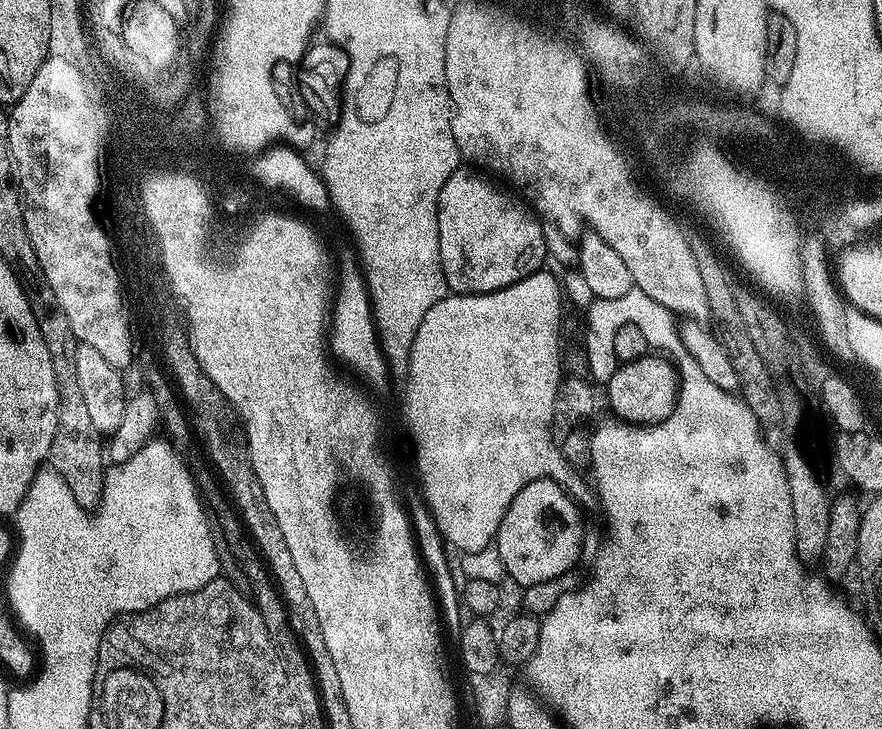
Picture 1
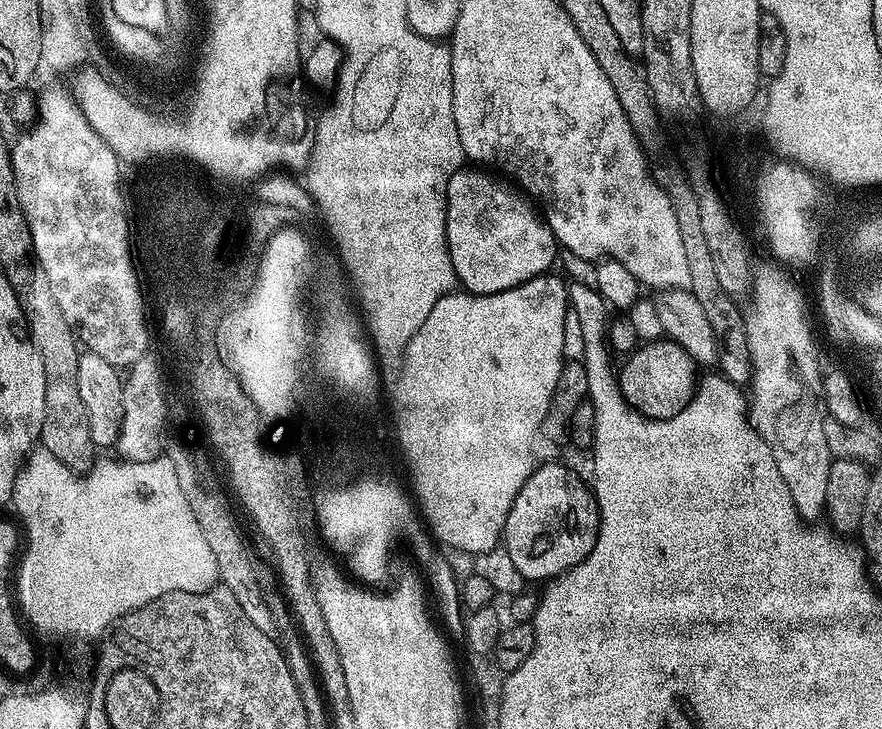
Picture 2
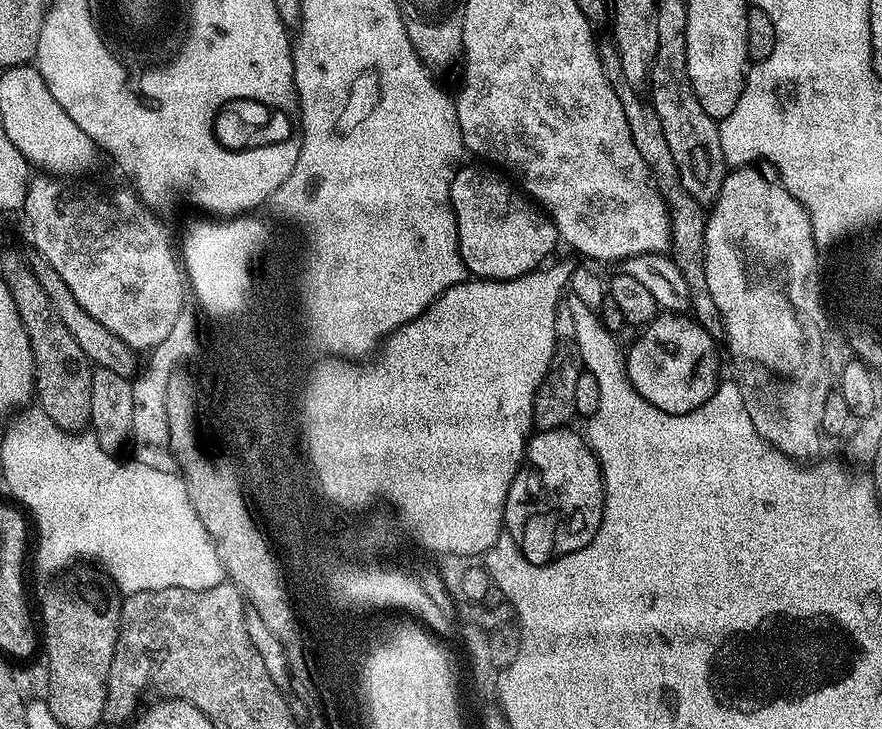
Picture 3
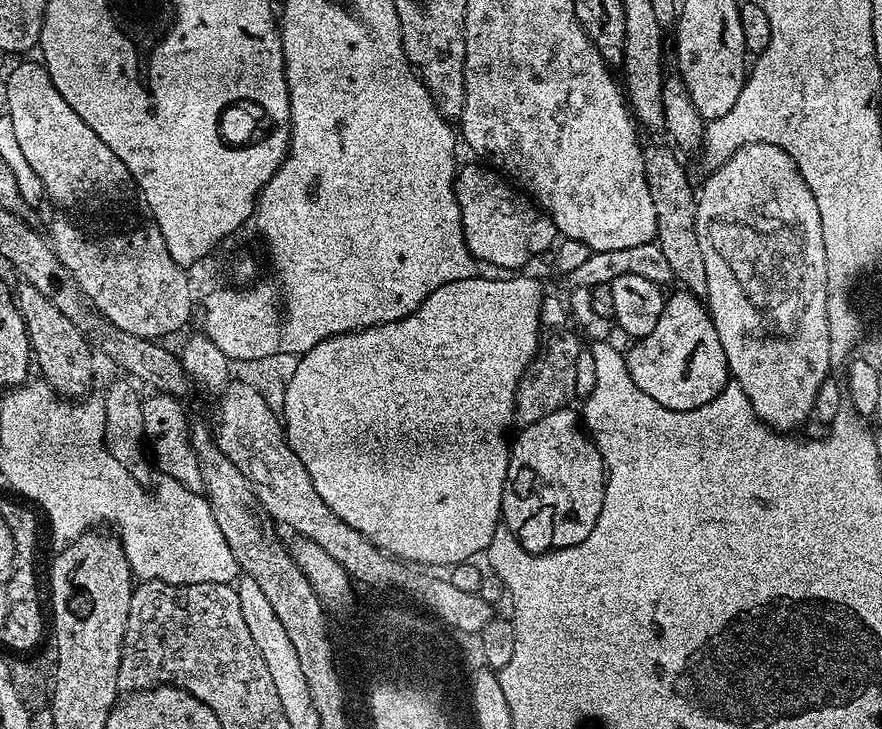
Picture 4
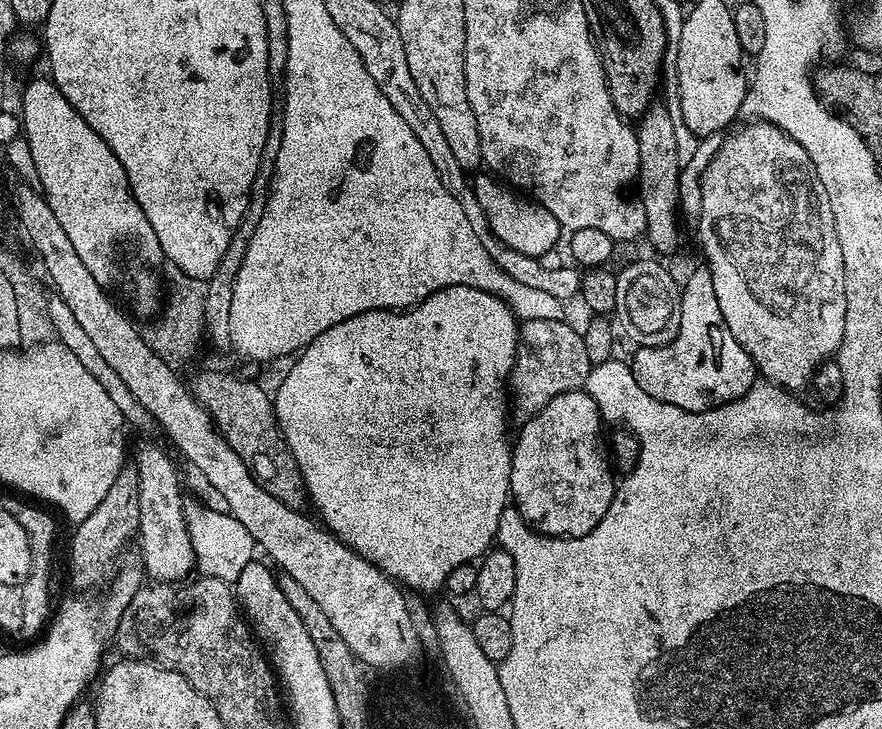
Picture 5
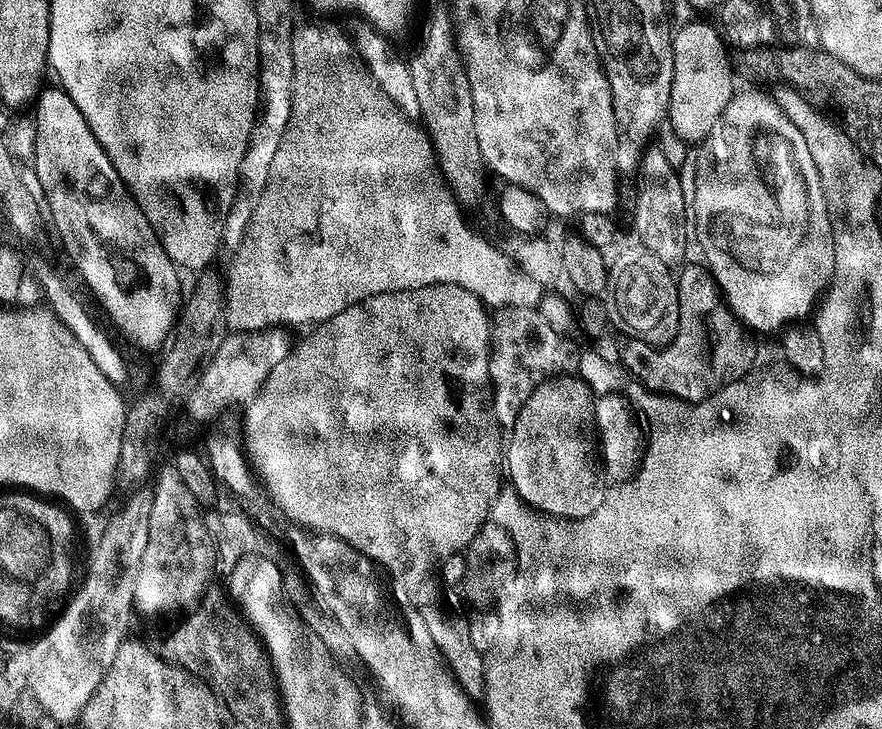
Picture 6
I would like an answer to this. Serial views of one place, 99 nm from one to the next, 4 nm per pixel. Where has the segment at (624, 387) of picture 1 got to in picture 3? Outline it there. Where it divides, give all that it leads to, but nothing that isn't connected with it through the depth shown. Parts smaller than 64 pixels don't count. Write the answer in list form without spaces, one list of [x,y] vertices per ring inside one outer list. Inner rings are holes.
[[[660,314],[651,324],[643,329],[644,332],[629,347],[626,352],[628,362],[628,380],[658,410],[662,410],[668,416],[681,416],[692,408],[702,406],[709,397],[716,392],[716,385],[721,379],[720,372],[716,367],[720,364],[720,356],[716,353],[717,341],[696,323],[693,319],[682,314]]]

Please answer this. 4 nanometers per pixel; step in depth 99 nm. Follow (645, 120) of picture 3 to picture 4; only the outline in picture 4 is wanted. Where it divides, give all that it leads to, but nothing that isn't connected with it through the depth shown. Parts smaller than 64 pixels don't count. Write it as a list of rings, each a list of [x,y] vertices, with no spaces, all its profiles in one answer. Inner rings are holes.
[[[660,144],[647,145],[644,148],[644,173],[646,182],[650,186],[650,199],[654,201],[656,215],[656,243],[668,259],[673,277],[677,281],[680,280],[687,291],[704,298],[707,297],[708,291],[706,290],[706,266],[696,229],[698,196],[694,191],[694,184],[692,188],[683,166],[680,165],[681,157],[671,147],[668,148],[663,148]]]

